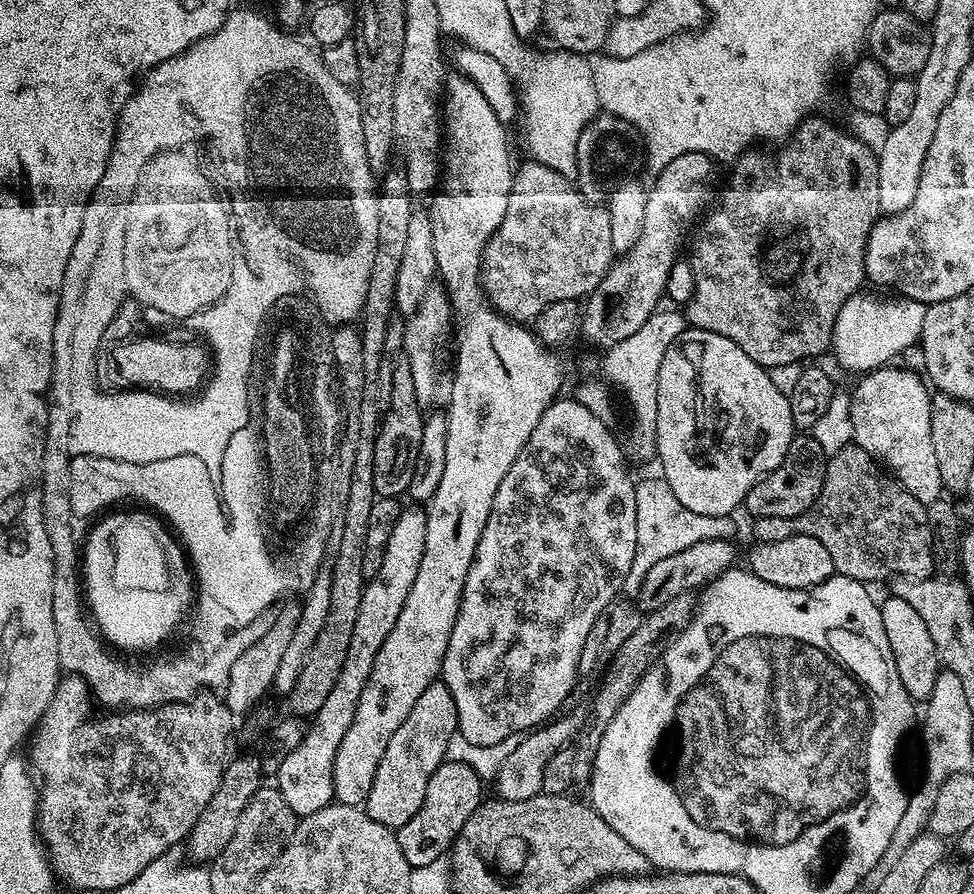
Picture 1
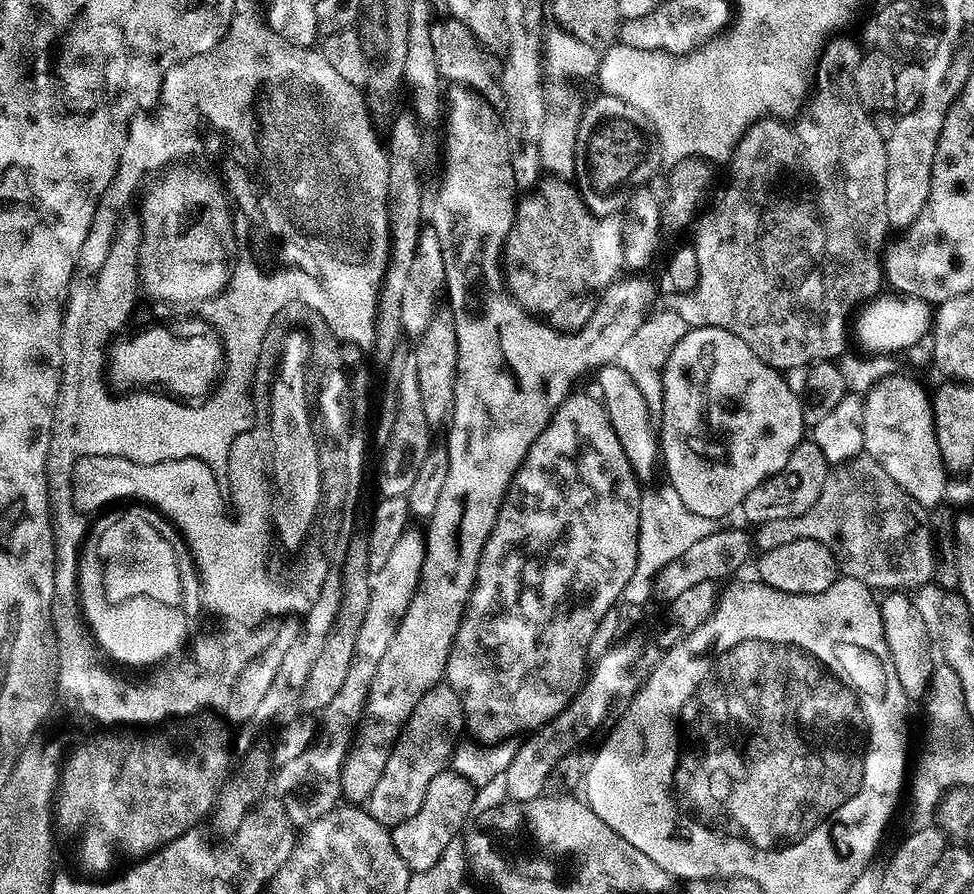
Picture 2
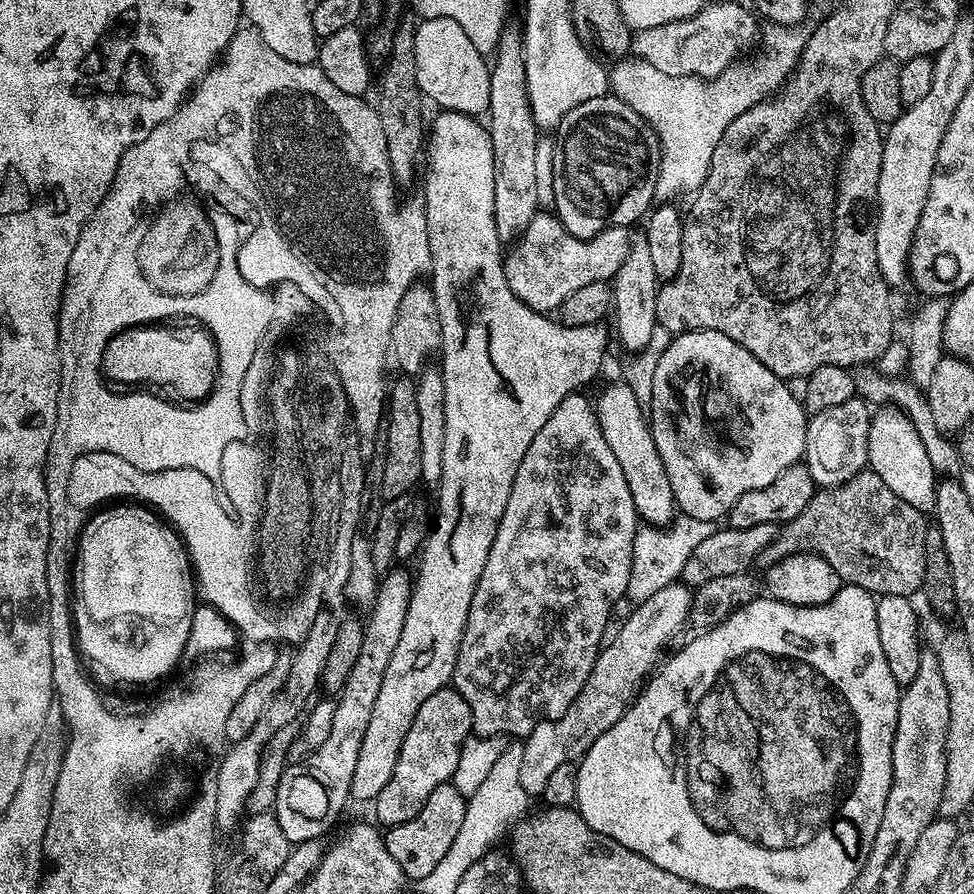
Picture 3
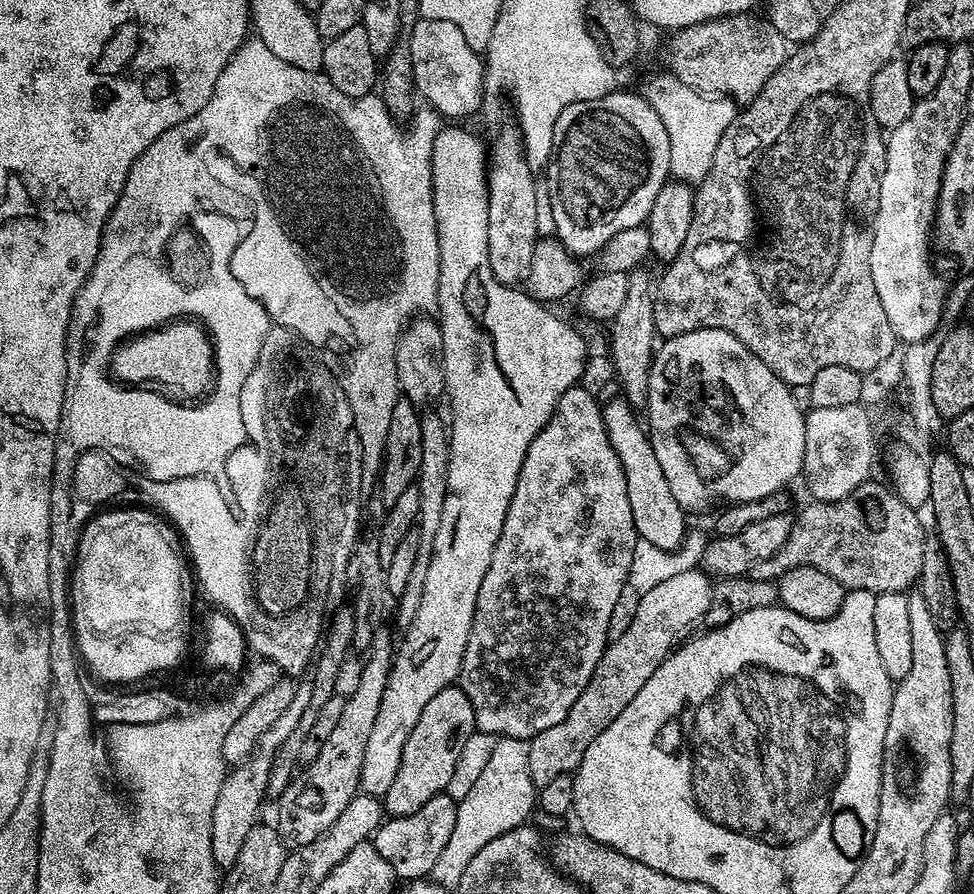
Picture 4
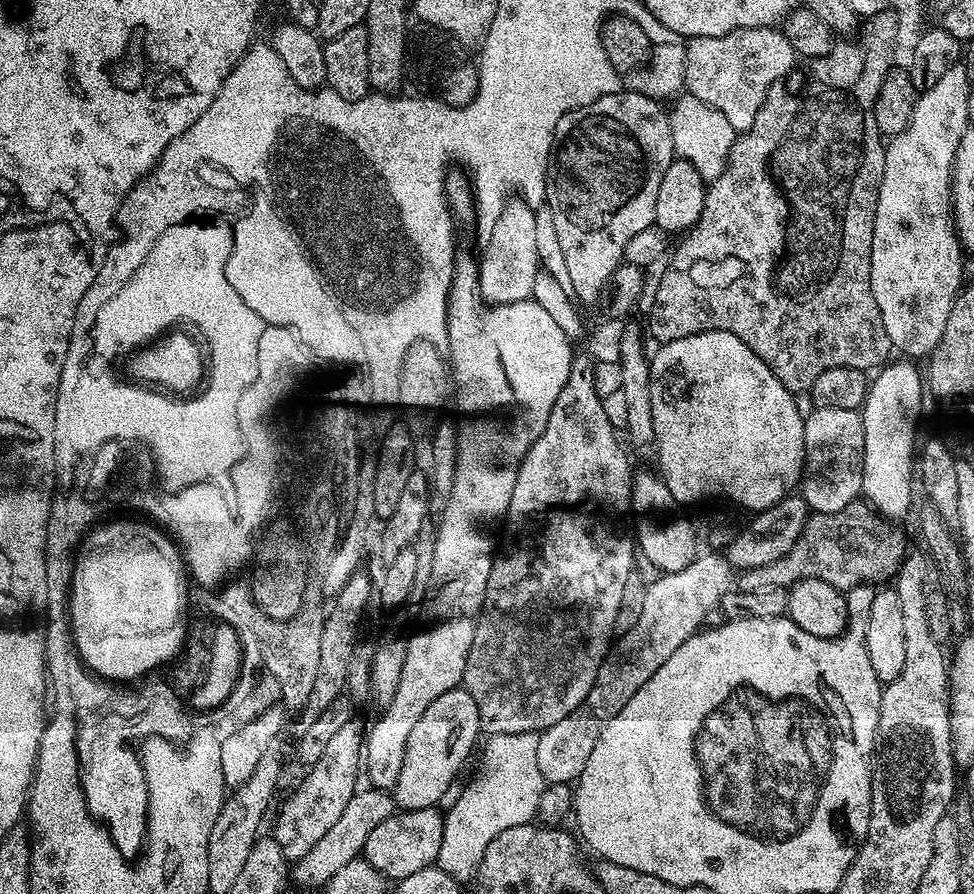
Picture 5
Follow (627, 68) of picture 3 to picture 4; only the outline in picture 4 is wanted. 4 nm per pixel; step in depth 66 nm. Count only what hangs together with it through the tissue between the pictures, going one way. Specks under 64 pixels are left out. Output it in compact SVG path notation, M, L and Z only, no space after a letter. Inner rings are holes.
M665 74L656 76L642 89L642 95L648 101L648 105L662 118L662 126L666 126L666 135L670 138L670 173L675 179L683 180L685 184L699 186L708 176L710 166L714 162L714 150L718 150L718 142L722 134L727 130L732 121L738 115L738 108L733 101L727 98L717 98L712 94L695 92L690 86L686 86L678 77Z

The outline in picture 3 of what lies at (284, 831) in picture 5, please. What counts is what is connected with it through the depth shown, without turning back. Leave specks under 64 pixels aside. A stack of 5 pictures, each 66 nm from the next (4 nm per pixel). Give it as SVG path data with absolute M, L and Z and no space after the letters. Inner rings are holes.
M399 567L383 573L379 581L376 601L367 613L368 620L363 621L362 651L358 653L358 662L354 662L354 670L350 670L350 678L346 678L346 686L338 693L334 722L326 742L322 742L322 746L318 746L318 750L302 762L289 764L282 774L282 782L278 782L274 811L289 845L320 840L323 832L335 822L336 815L343 810L344 803L349 803L352 794L350 782L362 750L362 738L366 738L366 726L370 723L370 713L374 711L386 666L390 666L394 646L398 646L398 637L402 635L402 626L406 623L414 576L411 571L403 572Z

